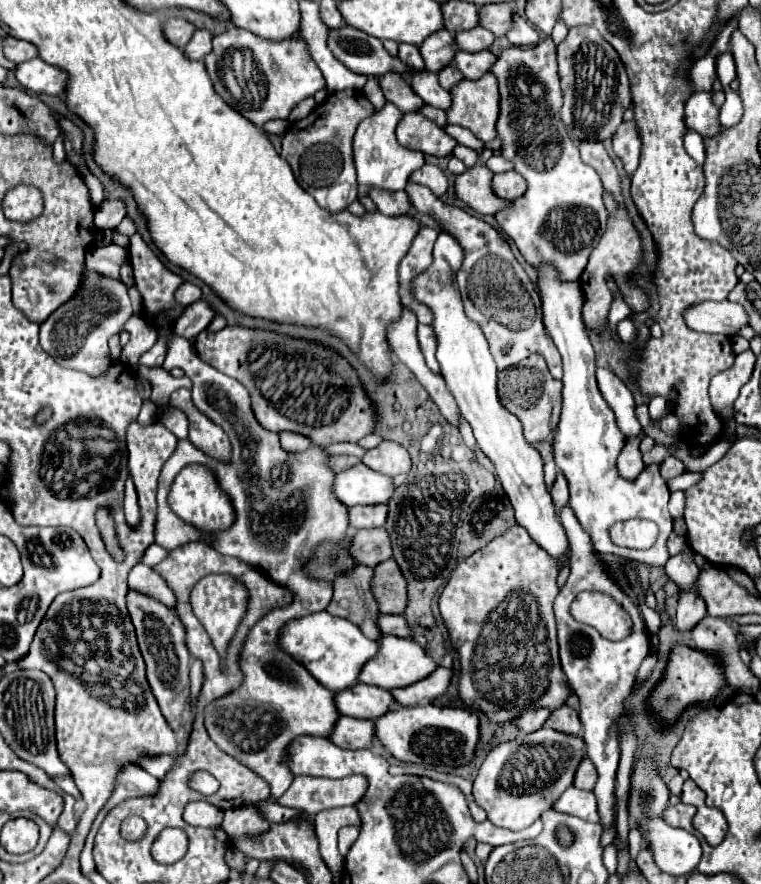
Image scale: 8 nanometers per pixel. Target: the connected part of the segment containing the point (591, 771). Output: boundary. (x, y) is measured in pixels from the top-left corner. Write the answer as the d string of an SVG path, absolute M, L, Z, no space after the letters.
M586 757L586 759L580 763L578 771L576 771L574 787L578 787L578 789L586 789L586 791L592 791L594 785L596 785L596 779L598 779L598 773L596 773L592 761Z

